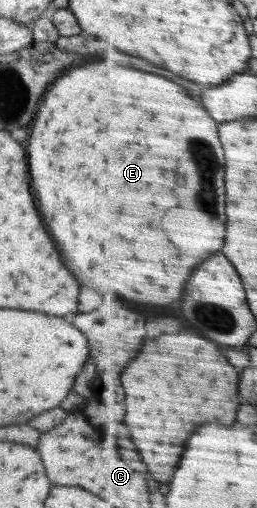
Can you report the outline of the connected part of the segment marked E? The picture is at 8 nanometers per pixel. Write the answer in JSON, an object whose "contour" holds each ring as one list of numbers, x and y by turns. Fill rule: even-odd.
{"contour":[[81,62,73,65,67,75,56,79,44,93,43,105,37,111,37,117,31,127,27,161,29,161,33,195,37,197,43,221,57,243,61,261,69,267,69,271,77,277,81,285,87,285,89,289,95,289,101,295,121,295,129,301,143,303,143,305,173,305,175,301,183,299,189,277,199,267,197,263,205,263,215,253,219,253,221,247,225,245,227,223,229,223,227,189,225,189,227,159,219,137,219,123,209,115,209,111,197,99,193,99,187,93,185,87,181,87,179,83,167,77,159,77,157,73,121,67,121,65,105,65,105,63,83,65],[169,169,185,175,185,181,183,177,169,177]]}

